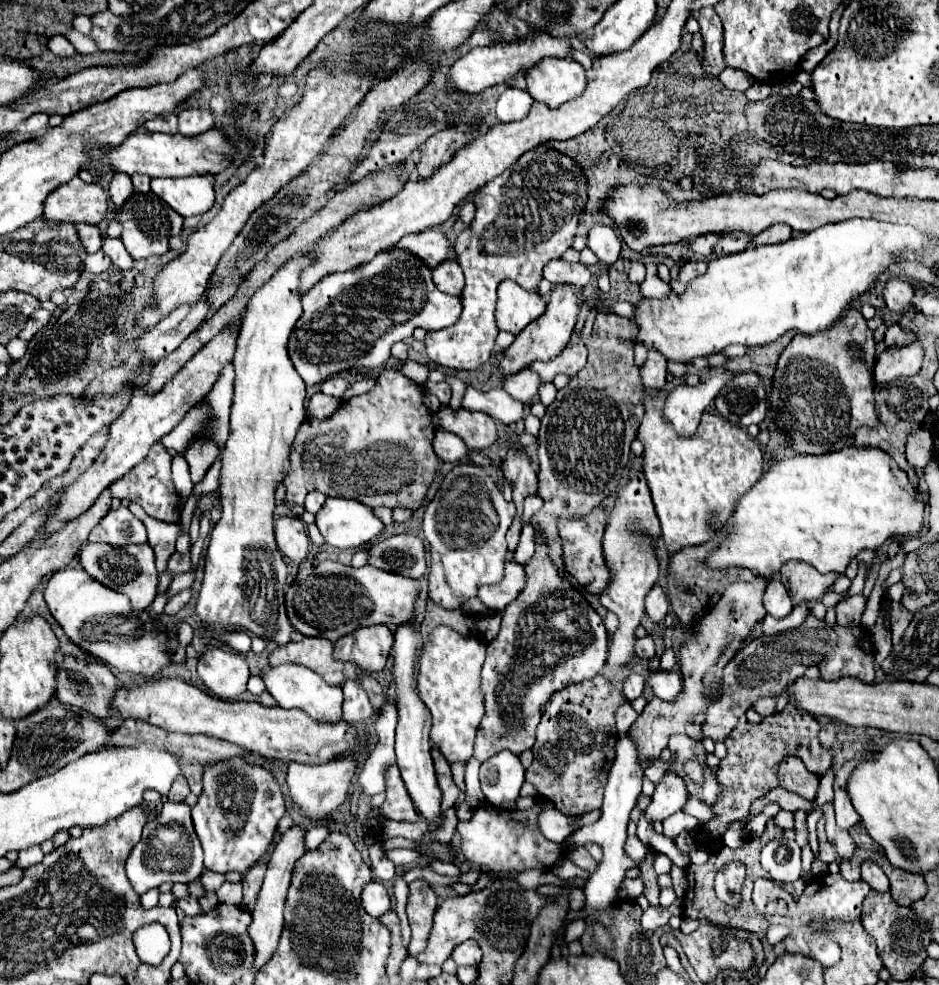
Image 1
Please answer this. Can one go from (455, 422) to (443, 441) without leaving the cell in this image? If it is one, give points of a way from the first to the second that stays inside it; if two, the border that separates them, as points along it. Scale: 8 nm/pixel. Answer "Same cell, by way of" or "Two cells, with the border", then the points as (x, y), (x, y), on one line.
Two cells, with the border (440, 427), (460, 436), (470, 452)

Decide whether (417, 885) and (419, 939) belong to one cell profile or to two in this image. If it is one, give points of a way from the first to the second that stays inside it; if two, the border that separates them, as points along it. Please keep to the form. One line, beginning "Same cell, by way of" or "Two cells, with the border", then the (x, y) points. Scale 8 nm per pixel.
Same cell, by way of (420, 934)

